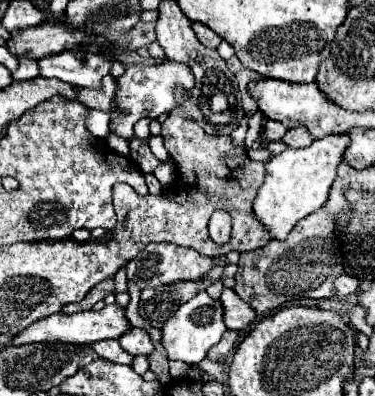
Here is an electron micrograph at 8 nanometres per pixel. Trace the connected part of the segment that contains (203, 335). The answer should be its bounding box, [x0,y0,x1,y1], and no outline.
[163,292,227,366]

